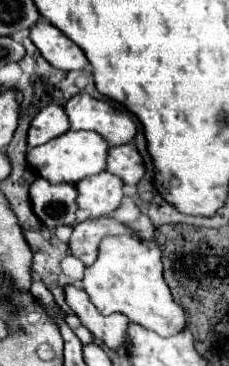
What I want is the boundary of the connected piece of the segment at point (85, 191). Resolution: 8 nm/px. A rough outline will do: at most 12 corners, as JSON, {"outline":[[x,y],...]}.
{"outline":[[110,172],[76,184],[78,206],[90,218],[110,216],[124,198]]}

